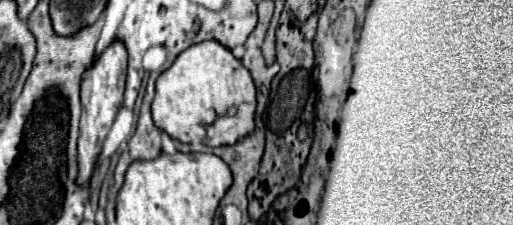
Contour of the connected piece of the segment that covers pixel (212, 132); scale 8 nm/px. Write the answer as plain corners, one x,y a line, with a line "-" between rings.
205,40
185,48
175,58
175,62
165,72
161,72
155,82
155,98
151,104
151,112
157,128
179,142
203,142
207,146
235,144
239,138
255,130
255,84
251,80
249,70
231,54
229,48
225,48
217,40

